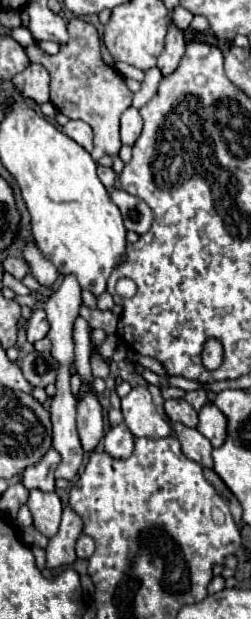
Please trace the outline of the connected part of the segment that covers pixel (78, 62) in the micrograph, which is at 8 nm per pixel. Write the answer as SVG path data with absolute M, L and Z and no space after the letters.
M73 18L69 22L69 36L69 42L61 46L59 54L55 56L39 50L39 46L29 46L25 48L25 52L31 62L43 62L43 66L51 74L51 102L57 106L57 110L69 118L81 118L93 128L93 160L99 160L103 156L115 158L123 146L119 140L119 118L131 106L133 92L125 86L123 78L101 60L101 38L91 24L83 22L81 18Z

